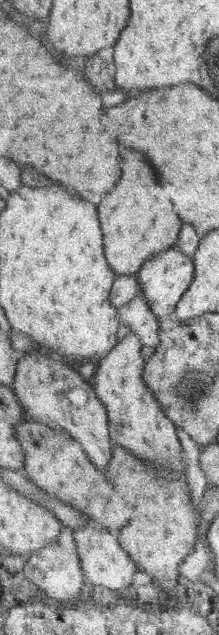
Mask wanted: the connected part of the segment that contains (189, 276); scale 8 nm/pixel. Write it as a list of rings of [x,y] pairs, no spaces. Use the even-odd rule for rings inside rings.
[[[177,245],[171,246],[168,250],[156,255],[156,258],[149,259],[148,262],[145,262],[145,265],[138,273],[139,283],[141,283],[142,295],[145,295],[149,300],[151,310],[158,315],[159,321],[165,315],[175,313],[181,298],[191,288],[191,284],[195,280],[195,275],[196,263],[194,262],[194,257],[185,255]]]

